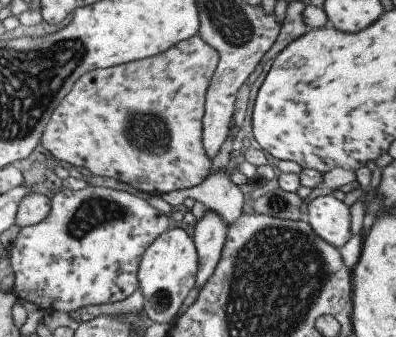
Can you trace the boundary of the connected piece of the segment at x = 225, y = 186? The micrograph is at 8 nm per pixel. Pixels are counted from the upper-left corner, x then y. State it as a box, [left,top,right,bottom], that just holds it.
[160,168,242,224]

